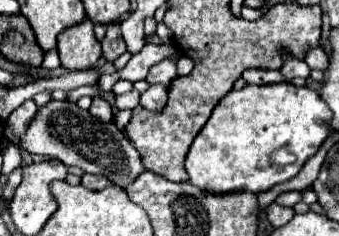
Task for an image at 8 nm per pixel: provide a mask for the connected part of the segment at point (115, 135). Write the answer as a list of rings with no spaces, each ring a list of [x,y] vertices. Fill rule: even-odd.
[[[50,101],[40,107],[28,125],[28,131],[22,135],[20,147],[30,153],[54,157],[64,165],[76,165],[86,173],[102,173],[120,187],[128,185],[134,177],[138,177],[138,173],[144,171],[138,151],[114,123],[102,123],[76,103],[66,101]]]

